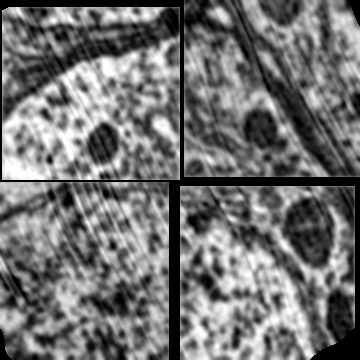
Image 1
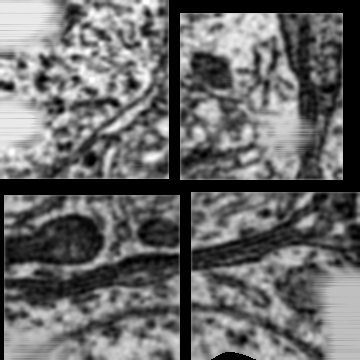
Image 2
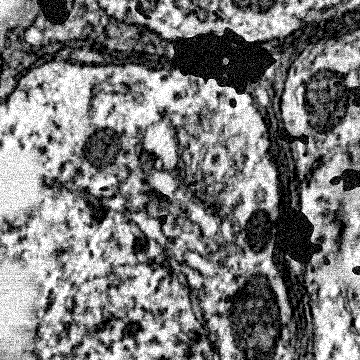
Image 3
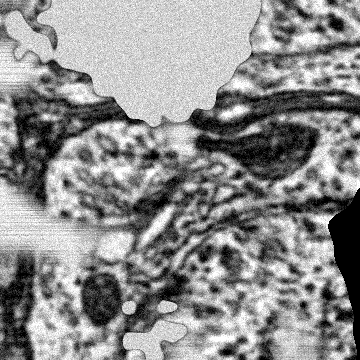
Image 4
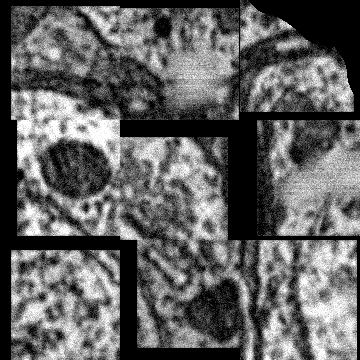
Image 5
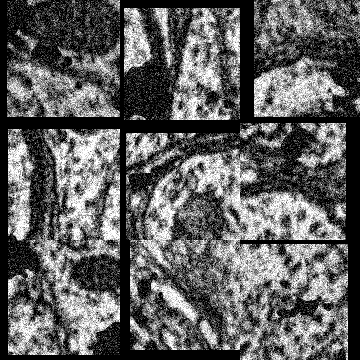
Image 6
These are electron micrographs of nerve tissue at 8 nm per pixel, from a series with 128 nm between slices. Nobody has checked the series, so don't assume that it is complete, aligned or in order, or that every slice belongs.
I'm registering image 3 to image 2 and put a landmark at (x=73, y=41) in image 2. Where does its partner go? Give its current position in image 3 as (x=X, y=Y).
(x=80, y=285)

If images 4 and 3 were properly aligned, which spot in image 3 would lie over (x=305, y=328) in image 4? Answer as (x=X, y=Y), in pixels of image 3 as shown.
(x=76, y=348)

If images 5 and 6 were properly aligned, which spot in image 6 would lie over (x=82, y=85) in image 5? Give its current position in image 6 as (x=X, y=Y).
(x=329, y=37)

